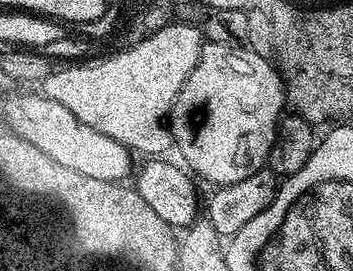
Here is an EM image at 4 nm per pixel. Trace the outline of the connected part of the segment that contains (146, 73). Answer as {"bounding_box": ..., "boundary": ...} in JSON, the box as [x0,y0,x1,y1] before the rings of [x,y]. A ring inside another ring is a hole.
{"bounding_box":[40,25,204,155],"boundary":[[[185,25],[183,28],[167,29],[165,33],[145,40],[133,53],[122,54],[122,57],[102,63],[93,62],[91,69],[84,69],[80,63],[73,63],[67,69],[55,68],[42,80],[40,92],[50,101],[68,107],[80,123],[116,139],[116,143],[126,146],[135,154],[162,155],[172,145],[172,138],[167,125],[170,109],[178,99],[178,93],[184,87],[190,72],[196,67],[198,56],[204,44],[201,28],[197,25]]]}

